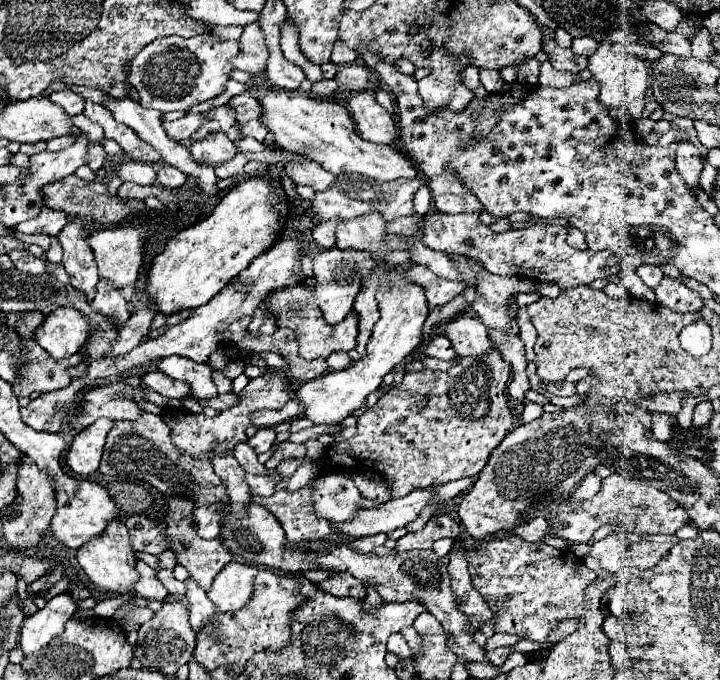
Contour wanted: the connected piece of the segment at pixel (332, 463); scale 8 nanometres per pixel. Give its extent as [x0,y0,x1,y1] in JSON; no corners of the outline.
[326,347,512,497]

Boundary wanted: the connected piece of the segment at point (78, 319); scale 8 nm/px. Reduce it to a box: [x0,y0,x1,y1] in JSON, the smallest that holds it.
[34,307,88,359]

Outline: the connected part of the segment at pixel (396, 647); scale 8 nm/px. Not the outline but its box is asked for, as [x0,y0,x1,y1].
[388,635,412,659]

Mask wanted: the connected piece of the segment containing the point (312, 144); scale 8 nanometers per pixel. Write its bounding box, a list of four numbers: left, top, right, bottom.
[252,87,418,181]

